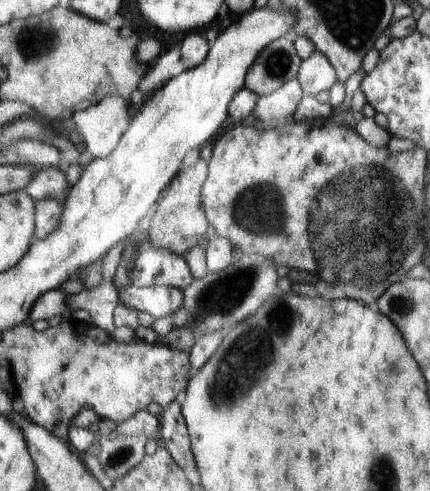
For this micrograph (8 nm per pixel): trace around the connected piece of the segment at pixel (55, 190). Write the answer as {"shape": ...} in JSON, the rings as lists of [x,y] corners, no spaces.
{"shape":[[[48,167],[37,169],[24,190],[35,201],[42,199],[65,201],[70,194],[71,188],[72,186],[69,185],[65,178],[65,173],[59,167]]]}

